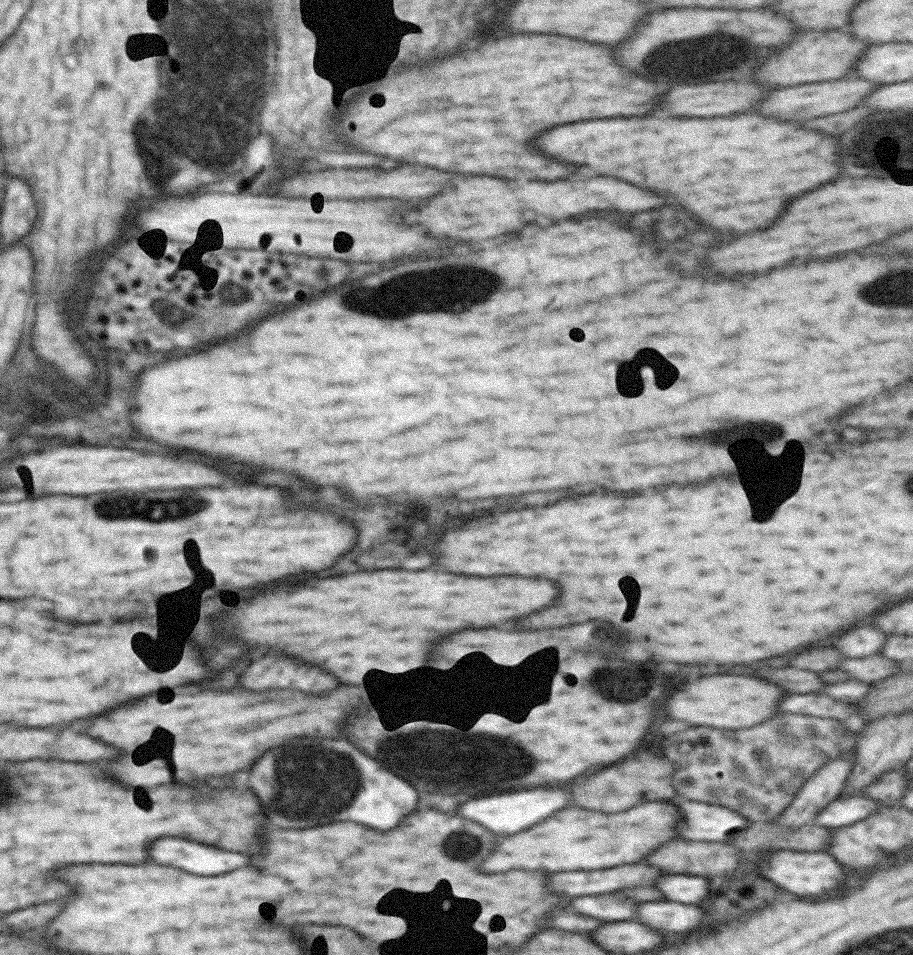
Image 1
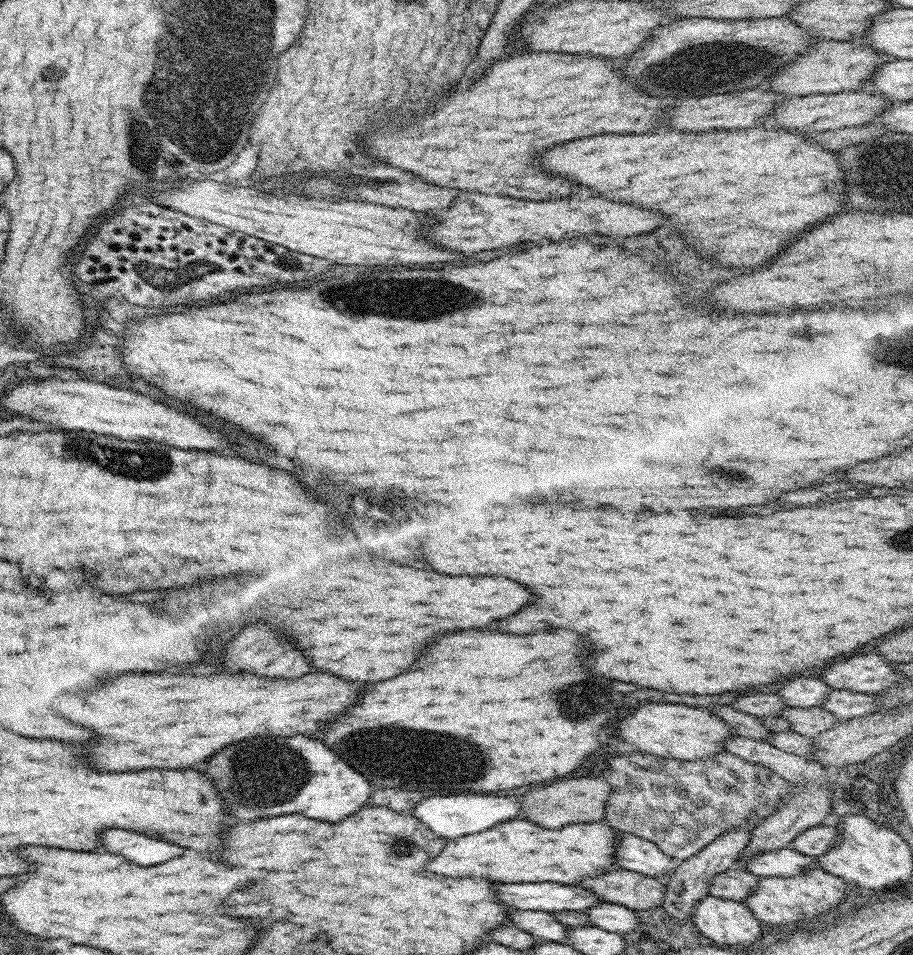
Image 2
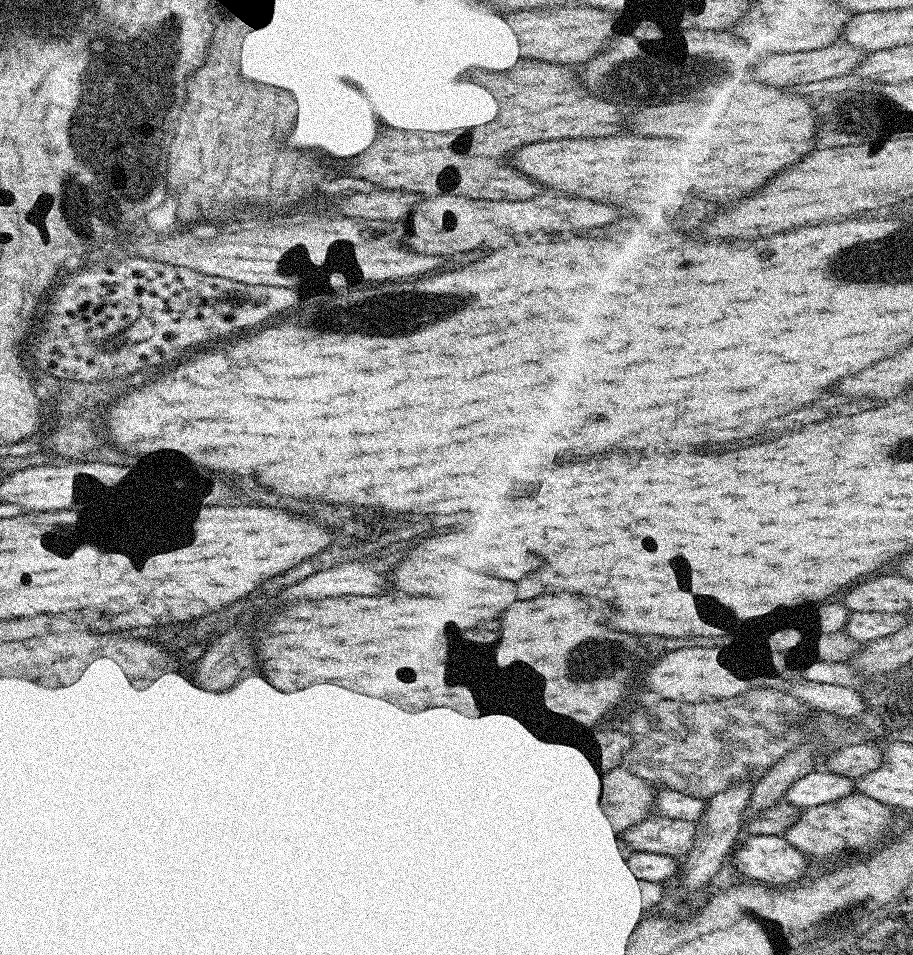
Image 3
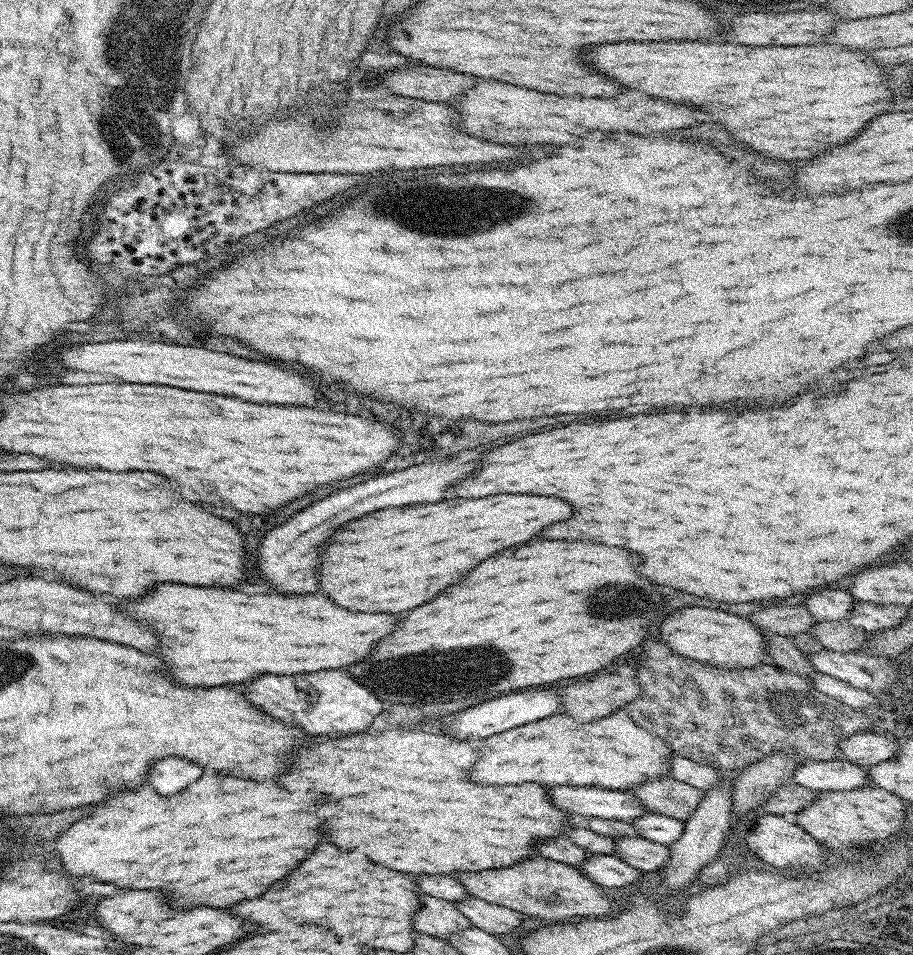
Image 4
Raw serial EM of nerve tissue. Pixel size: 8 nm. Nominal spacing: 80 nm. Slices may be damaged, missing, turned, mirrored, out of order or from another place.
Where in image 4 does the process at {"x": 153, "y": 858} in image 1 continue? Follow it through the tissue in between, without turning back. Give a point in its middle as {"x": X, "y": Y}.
{"x": 170, "y": 777}

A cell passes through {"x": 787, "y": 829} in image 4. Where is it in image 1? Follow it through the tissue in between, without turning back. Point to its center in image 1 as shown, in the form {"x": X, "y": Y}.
{"x": 804, "y": 873}

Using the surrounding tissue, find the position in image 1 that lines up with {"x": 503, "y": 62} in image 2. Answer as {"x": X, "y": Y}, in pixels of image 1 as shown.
{"x": 511, "y": 42}

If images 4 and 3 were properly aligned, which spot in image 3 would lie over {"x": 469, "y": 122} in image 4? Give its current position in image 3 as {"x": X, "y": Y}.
{"x": 440, "y": 236}

